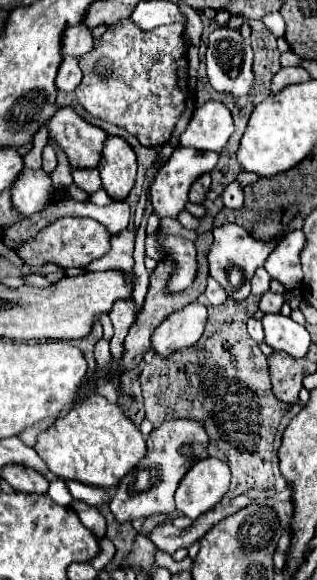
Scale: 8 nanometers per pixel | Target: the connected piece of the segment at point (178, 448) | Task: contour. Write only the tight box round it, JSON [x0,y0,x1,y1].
[110,420,208,522]

